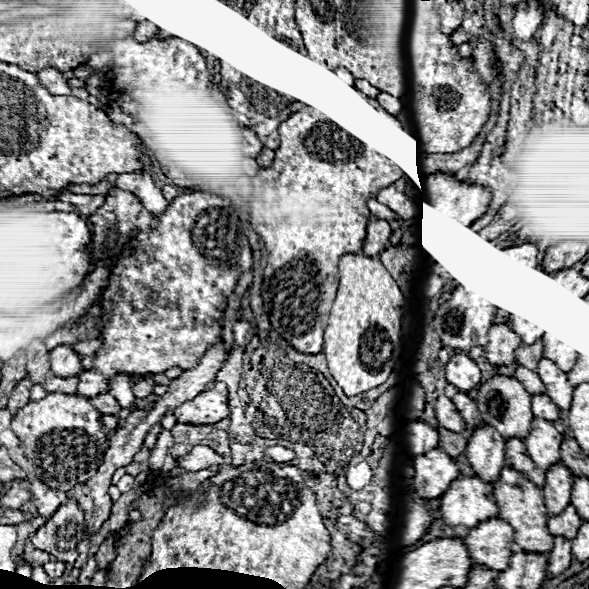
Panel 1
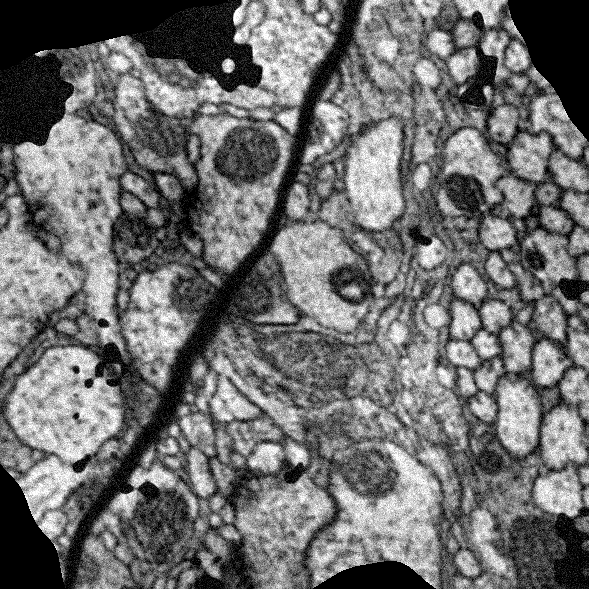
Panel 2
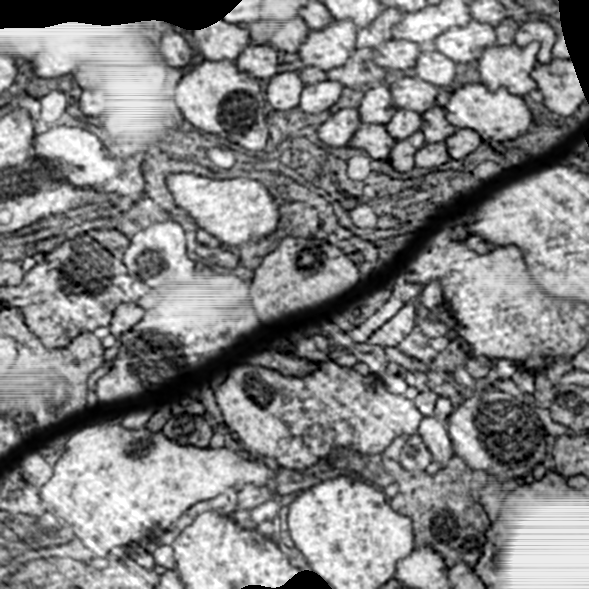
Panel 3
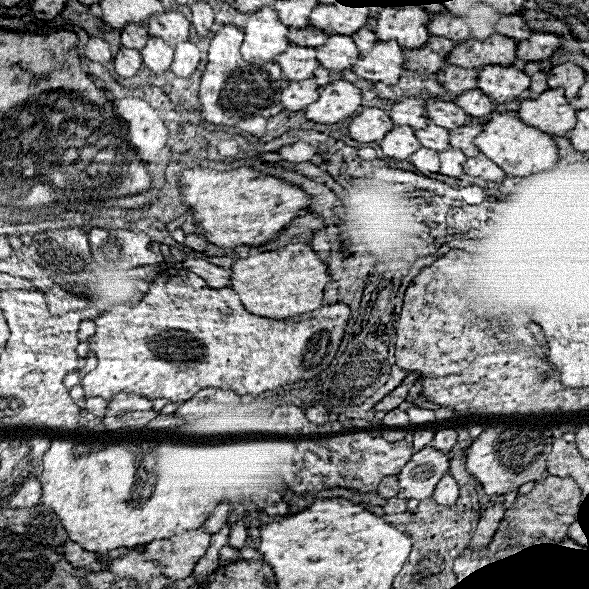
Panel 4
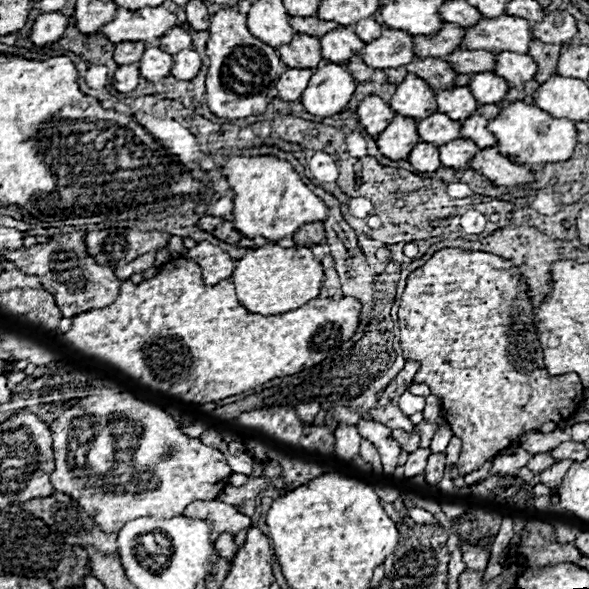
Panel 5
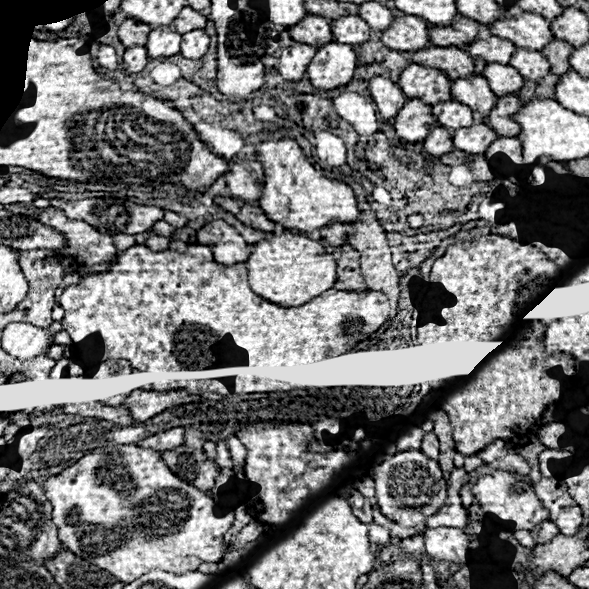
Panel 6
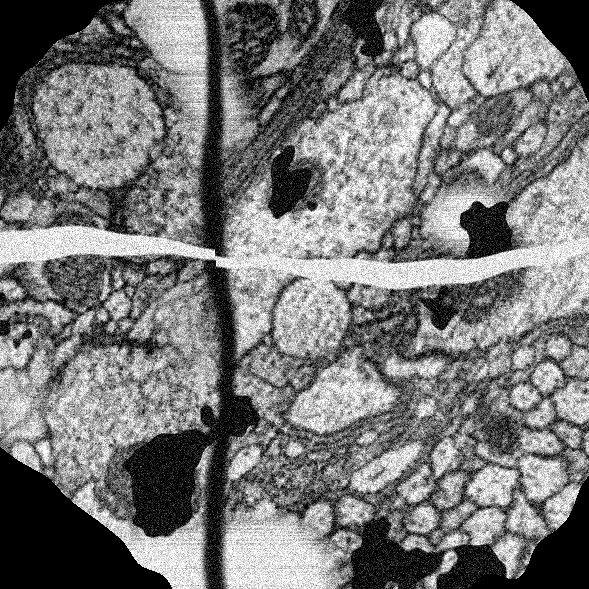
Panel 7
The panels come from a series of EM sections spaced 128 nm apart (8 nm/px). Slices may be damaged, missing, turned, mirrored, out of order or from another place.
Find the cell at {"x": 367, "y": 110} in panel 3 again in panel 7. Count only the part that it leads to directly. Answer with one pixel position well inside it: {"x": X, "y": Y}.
{"x": 342, "y": 545}

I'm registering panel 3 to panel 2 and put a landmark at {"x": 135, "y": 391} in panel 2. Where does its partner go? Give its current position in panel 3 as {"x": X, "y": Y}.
{"x": 340, "y": 468}

